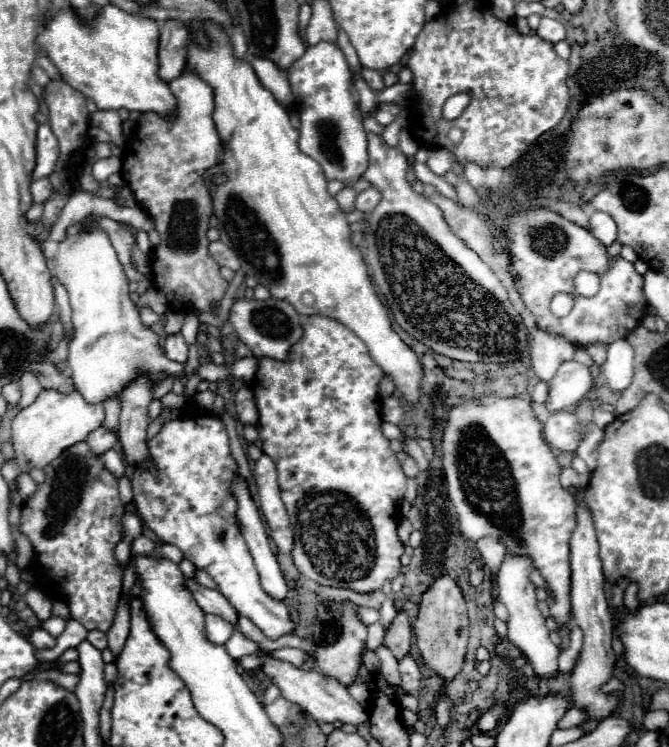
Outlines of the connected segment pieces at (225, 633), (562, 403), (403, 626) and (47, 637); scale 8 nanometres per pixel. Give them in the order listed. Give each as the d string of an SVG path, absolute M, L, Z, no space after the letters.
M206 615L206 635L212 643L216 645L224 645L230 635L234 635L236 625L226 623L226 619L218 617L218 615Z
M566 361L560 365L558 373L548 381L550 395L546 407L550 411L562 411L580 403L592 387L592 375L586 365L576 361Z
M398 611L396 619L386 629L384 645L392 651L392 655L400 661L402 657L410 655L410 639L412 639L412 627L410 617L406 611Z
M36 625L36 627L30 631L28 639L30 639L30 643L32 643L36 649L48 649L48 647L54 647L54 641L56 641L56 639L54 639L46 629L42 629L40 625Z

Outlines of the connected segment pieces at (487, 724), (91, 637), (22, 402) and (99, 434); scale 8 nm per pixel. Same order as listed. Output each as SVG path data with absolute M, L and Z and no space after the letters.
M498 705L498 707L494 707L494 709L488 709L488 711L480 717L478 729L480 729L480 731L492 731L492 729L496 727L500 715L504 715L504 707Z
M90 631L87 636L87 640L96 647L96 649L106 649L108 647L108 639L104 631Z
M24 373L20 377L20 385L22 385L22 397L20 397L17 404L8 404L8 409L28 407L38 397L38 393L42 391L42 385L38 383L38 379L36 379L34 373Z
M98 427L98 429L94 429L94 431L88 435L86 441L88 441L88 445L92 447L92 451L94 451L96 455L100 455L100 453L104 453L104 451L108 451L108 449L112 449L112 447L116 445L118 435L116 435L114 431L106 429L106 427Z

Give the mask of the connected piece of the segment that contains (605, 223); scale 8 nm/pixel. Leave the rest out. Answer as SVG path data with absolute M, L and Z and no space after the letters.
M596 211L596 213L590 217L590 233L592 233L596 239L600 239L606 247L608 247L610 243L614 243L614 241L616 241L616 235L618 235L614 219L612 219L610 215L602 213L602 211Z

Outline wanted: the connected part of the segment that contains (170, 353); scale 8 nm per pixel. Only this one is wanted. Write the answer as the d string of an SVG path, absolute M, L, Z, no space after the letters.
M180 333L166 337L164 351L166 351L168 359L178 361L178 363L184 363L188 359L188 345L186 345L186 341L184 341L184 337Z

